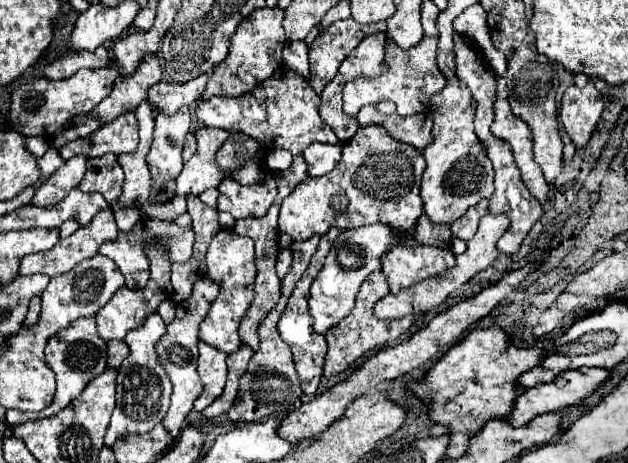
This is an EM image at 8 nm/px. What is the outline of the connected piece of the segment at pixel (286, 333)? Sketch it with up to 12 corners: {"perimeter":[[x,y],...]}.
{"perimeter":[[340,228],[320,238],[278,322],[302,390],[314,396],[326,340],[312,328],[308,290]]}

